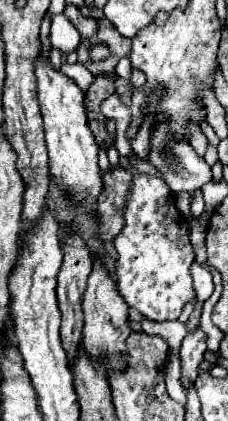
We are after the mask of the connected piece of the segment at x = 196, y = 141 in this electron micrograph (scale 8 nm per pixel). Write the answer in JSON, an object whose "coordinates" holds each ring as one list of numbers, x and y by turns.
{"coordinates":[[193,123,187,125,187,131,191,135,191,147,199,149,199,157,205,157,205,151,207,151,207,137,201,133,201,129]]}

